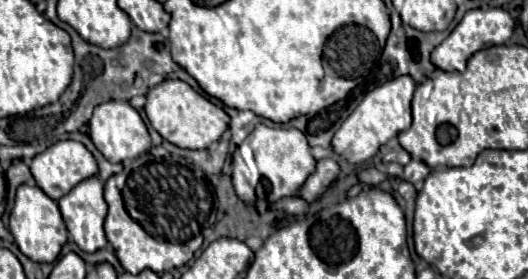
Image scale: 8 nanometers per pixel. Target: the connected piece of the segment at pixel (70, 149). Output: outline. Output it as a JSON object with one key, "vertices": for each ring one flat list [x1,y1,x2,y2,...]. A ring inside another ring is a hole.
{"vertices":[[62,140,52,144,50,148,46,148,42,154,36,154,30,162,30,172,36,180,36,184,52,198,52,200,60,200,64,194,68,194,78,182,96,176,98,174,98,166,94,156,86,150,84,144,76,142,76,140]]}

